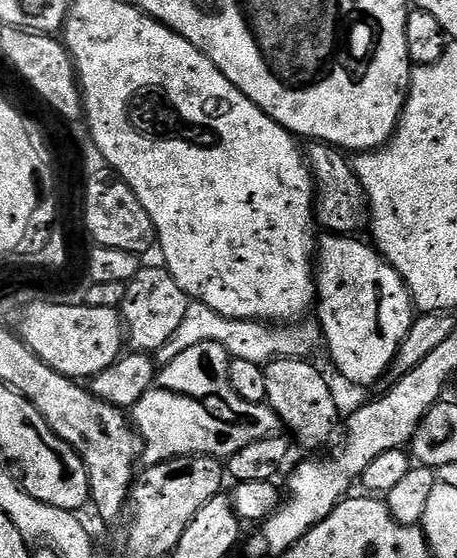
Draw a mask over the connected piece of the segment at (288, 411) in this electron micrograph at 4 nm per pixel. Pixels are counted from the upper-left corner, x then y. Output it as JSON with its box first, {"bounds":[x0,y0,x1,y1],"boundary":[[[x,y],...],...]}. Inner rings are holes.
{"bounds":[263,358,340,453],"boundary":[[[306,358],[273,359],[263,367],[267,387],[266,404],[278,417],[284,428],[291,430],[290,438],[296,444],[308,447],[308,452],[315,453],[331,439],[335,426],[340,426],[339,407],[335,404],[335,395],[327,384],[327,379]]]}

